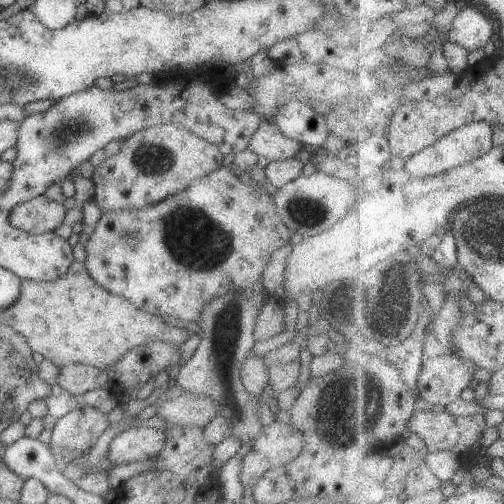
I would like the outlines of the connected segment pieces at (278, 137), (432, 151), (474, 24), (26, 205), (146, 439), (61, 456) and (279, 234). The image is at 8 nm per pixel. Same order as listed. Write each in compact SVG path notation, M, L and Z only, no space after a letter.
M272 120L259 122L247 146L257 157L264 157L269 161L294 158L301 147L299 142L283 136Z
M477 120L447 134L435 144L421 149L415 156L409 158L406 162L400 163L400 165L407 171L407 174L411 172L413 178L415 176L440 176L469 162L473 163L488 154L494 148L493 135L493 128L489 124L484 120Z
M467 6L458 12L448 32L449 42L465 48L468 52L484 49L492 41L497 30L495 22L487 13L475 6Z
M38 195L14 206L13 210L8 213L8 222L26 234L41 235L54 232L63 223L64 217L62 204Z
M146 424L129 427L109 442L107 460L113 465L121 465L154 459L161 452L165 440L163 429L149 428Z
M91 406L67 412L57 419L52 429L48 446L53 458L66 463L80 461L80 455L86 454L95 445L108 425L107 413Z
M230 167L217 168L214 172L211 172L203 177L196 179L193 184L175 194L175 196L169 196L165 200L161 200L156 204L147 206L141 206L141 208L135 208L133 210L117 210L117 212L102 212L101 217L97 220L97 223L92 227L92 233L89 234L87 242L85 242L84 250L86 258L84 261L85 269L91 276L94 282L97 282L98 286L101 286L103 290L125 298L129 302L133 302L133 306L141 312L149 312L149 314L157 314L157 316L165 316L182 321L191 321L194 323L198 321L198 316L201 316L201 308L203 304L207 304L211 298L217 298L221 294L227 293L227 290L261 290L262 286L262 274L263 270L267 268L267 262L271 260L271 254L283 248L285 244L290 243L290 236L292 233L283 225L283 222L277 216L275 212L275 206L273 206L272 196L269 196L261 185L251 182L245 184L233 174L233 170Z

